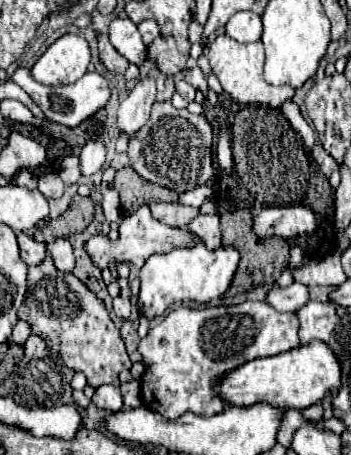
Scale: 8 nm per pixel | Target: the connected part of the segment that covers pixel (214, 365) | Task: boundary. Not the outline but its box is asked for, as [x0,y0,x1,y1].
[138,302,300,420]

